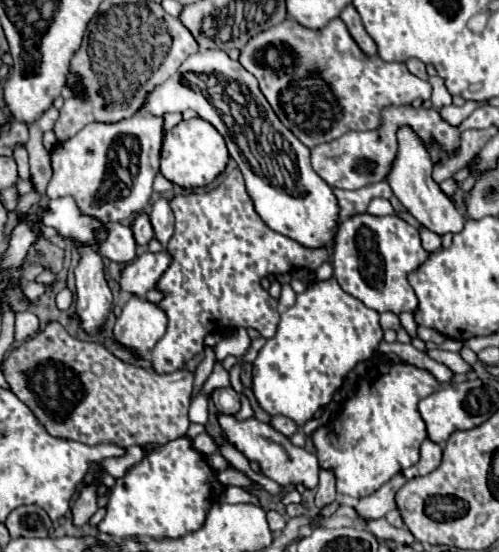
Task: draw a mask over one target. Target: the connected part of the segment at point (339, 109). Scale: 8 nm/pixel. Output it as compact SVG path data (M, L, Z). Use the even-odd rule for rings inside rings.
M287 17L283 23L255 35L241 49L239 63L255 75L261 93L281 123L309 149L339 139L349 131L377 129L385 107L431 97L431 85L411 75L405 63L387 63L379 55L365 55L341 19L333 19L321 29L307 29ZM307 77L329 89L307 89L317 87L315 83L295 85Z

